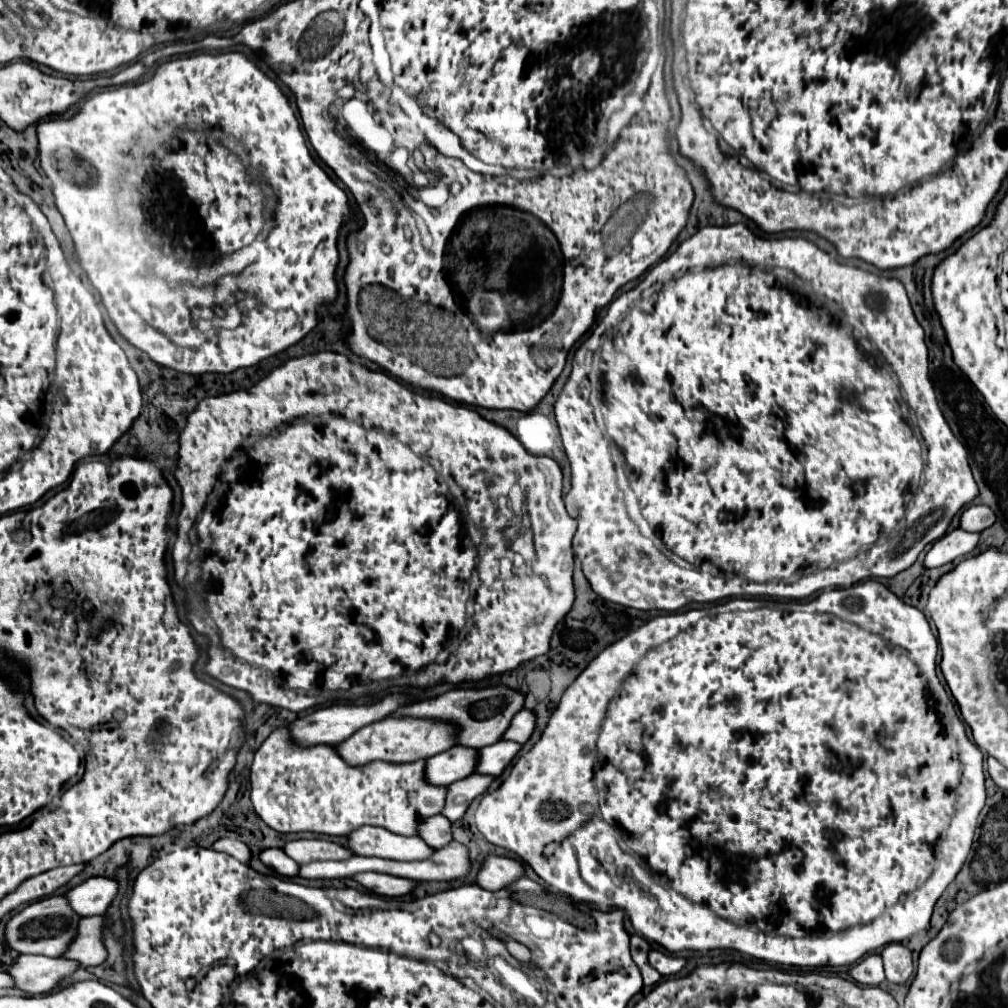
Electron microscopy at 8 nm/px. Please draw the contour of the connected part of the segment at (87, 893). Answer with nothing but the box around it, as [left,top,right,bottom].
[63,877,117,917]

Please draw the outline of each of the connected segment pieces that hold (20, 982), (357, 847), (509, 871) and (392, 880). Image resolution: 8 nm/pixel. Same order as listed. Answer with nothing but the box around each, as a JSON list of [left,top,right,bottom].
[[5,955,79,995],[349,827,429,861],[475,855,523,891],[353,873,415,897]]

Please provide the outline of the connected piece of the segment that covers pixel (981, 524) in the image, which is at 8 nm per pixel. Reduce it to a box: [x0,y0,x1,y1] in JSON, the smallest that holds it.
[959,505,995,533]

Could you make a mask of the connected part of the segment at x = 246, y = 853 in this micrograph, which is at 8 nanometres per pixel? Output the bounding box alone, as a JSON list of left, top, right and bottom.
[211,839,251,863]

